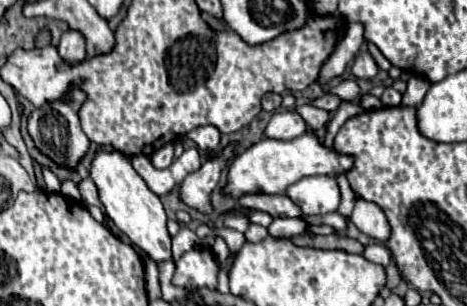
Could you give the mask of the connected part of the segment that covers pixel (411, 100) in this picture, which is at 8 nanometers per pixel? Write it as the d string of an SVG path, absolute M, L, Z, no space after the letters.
M412 75L412 77L408 79L408 89L406 89L406 93L402 95L402 103L400 103L400 105L402 105L402 107L416 107L416 105L424 99L428 87L430 87L430 81L428 81L428 79L424 79L424 77L420 77L420 75Z

